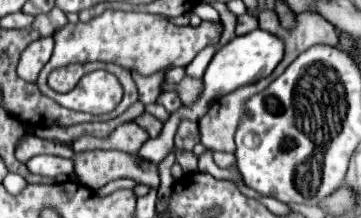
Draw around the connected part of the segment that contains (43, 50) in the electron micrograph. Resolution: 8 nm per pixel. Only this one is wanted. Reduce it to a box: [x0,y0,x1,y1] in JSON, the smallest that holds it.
[16,37,54,83]

